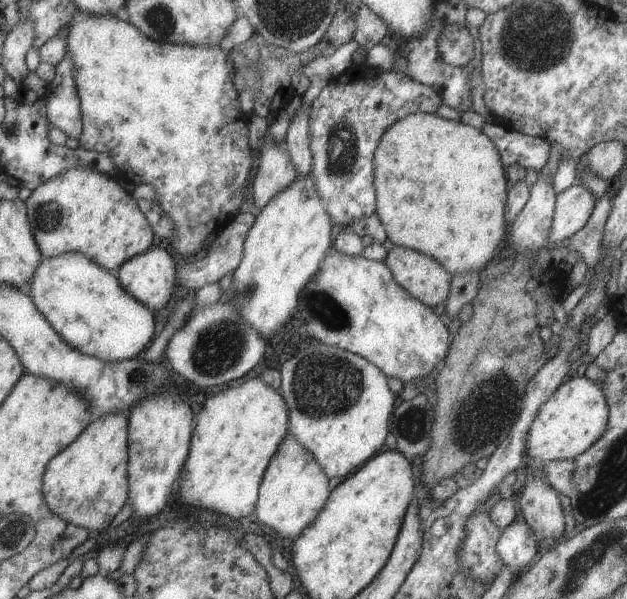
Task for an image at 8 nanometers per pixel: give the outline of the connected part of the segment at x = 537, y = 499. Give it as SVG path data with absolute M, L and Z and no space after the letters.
M528 472L525 480L523 496L517 501L520 518L532 528L538 543L544 538L563 539L566 524L561 495L546 484L544 476Z

